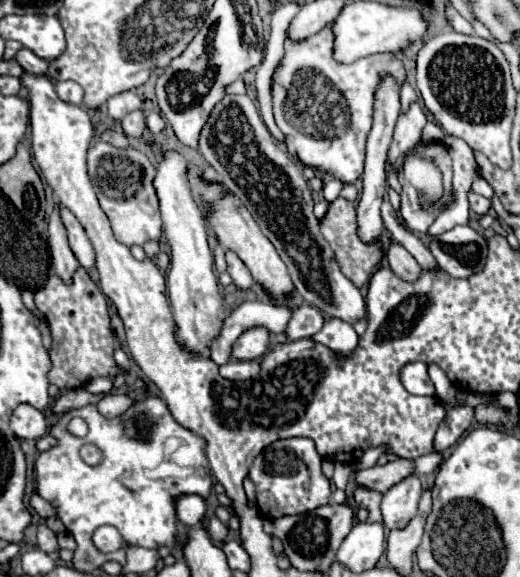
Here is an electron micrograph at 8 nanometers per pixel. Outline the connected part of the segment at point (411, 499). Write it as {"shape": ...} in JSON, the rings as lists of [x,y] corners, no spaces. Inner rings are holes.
{"shape":[[[415,474],[397,482],[389,492],[383,494],[381,512],[387,528],[403,528],[415,514],[421,498],[421,482]]]}

